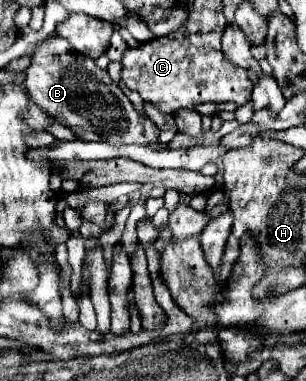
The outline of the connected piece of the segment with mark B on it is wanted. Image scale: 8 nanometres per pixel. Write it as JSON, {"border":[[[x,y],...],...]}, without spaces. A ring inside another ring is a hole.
{"border":[[[57,34],[37,44],[37,52],[27,68],[25,86],[31,100],[47,116],[71,128],[77,140],[107,142],[115,146],[153,146],[159,138],[159,128],[133,108],[131,100],[119,90],[117,84],[113,84],[107,70],[97,68],[91,58],[71,50],[63,38],[57,38]]]}

